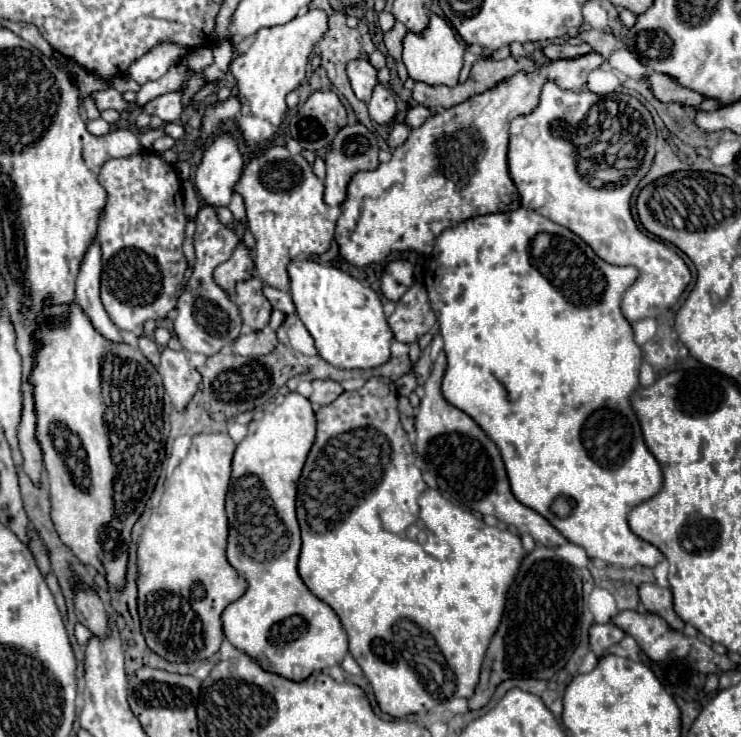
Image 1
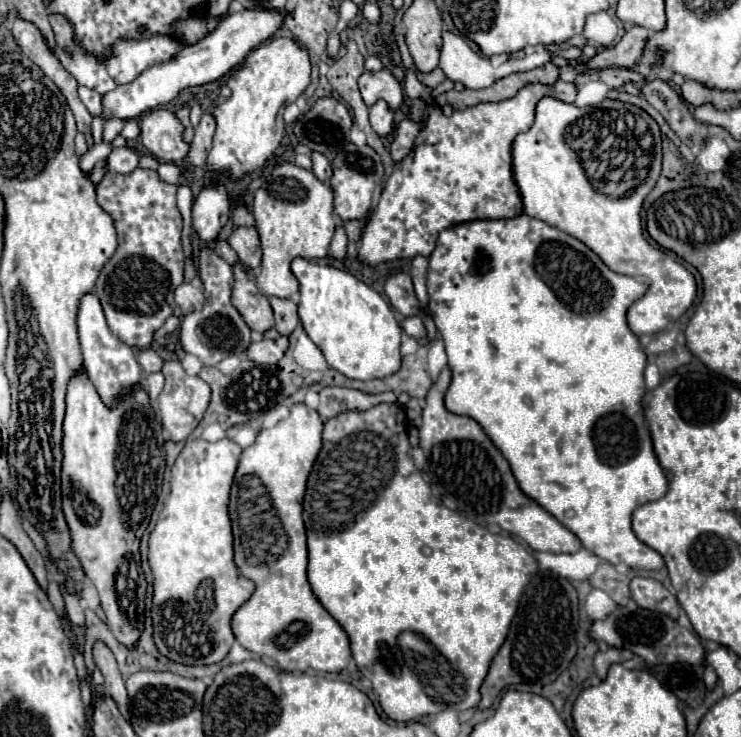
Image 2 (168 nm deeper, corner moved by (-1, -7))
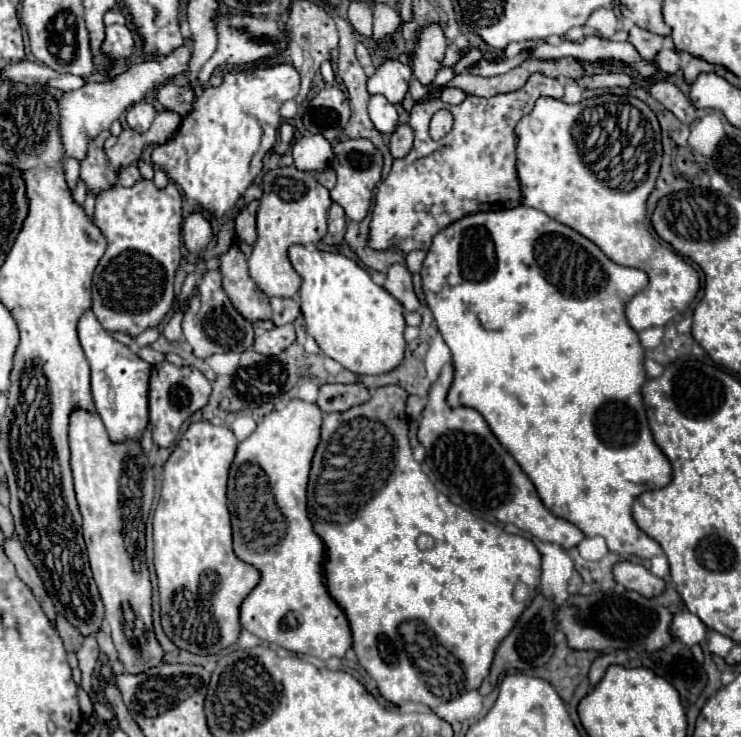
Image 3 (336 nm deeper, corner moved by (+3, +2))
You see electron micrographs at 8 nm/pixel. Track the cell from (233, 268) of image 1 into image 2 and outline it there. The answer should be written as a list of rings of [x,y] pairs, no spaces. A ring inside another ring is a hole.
[[[238,227],[228,237],[230,247],[238,253],[238,259],[244,267],[258,271],[262,251],[260,251],[260,239],[256,233],[256,227]]]

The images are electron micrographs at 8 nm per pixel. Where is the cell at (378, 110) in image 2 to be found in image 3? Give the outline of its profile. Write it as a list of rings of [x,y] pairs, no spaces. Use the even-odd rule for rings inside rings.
[[[382,94],[372,96],[370,102],[368,102],[368,114],[370,114],[370,120],[374,122],[378,132],[392,134],[396,130],[398,112],[396,112],[394,104],[390,104],[386,100],[386,96],[382,96]]]

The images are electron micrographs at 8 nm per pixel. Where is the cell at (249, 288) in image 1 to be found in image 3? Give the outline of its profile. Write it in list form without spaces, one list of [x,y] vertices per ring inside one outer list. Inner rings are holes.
[[[234,240],[230,250],[220,258],[220,270],[224,274],[224,290],[234,308],[248,320],[268,320],[272,316],[268,296],[254,284],[248,274],[248,258],[252,246]]]

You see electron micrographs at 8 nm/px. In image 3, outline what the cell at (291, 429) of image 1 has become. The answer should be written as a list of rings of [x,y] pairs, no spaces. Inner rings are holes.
[[[298,398],[290,400],[284,410],[268,414],[258,424],[258,428],[238,446],[228,478],[228,508],[232,514],[234,554],[260,572],[258,586],[244,598],[240,606],[242,630],[248,630],[260,640],[286,648],[290,652],[302,652],[320,660],[328,660],[332,656],[344,658],[346,650],[352,644],[352,634],[344,612],[330,598],[324,586],[324,544],[314,534],[306,514],[306,484],[310,462],[320,440],[320,424],[322,412],[318,410],[318,406]]]

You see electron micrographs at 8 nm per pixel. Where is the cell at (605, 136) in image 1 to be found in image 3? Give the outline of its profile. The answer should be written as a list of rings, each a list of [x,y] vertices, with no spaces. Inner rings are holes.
[[[604,94],[586,98],[580,104],[566,104],[562,100],[542,96],[536,100],[534,110],[518,122],[514,132],[522,204],[542,210],[550,218],[580,232],[584,238],[592,240],[612,262],[640,268],[648,274],[648,288],[638,292],[626,304],[626,318],[630,326],[640,332],[650,326],[664,326],[680,316],[700,288],[698,272],[672,250],[654,242],[648,228],[642,224],[642,218],[646,216],[646,198],[654,188],[662,160],[660,126],[656,114],[642,100],[632,96]]]

